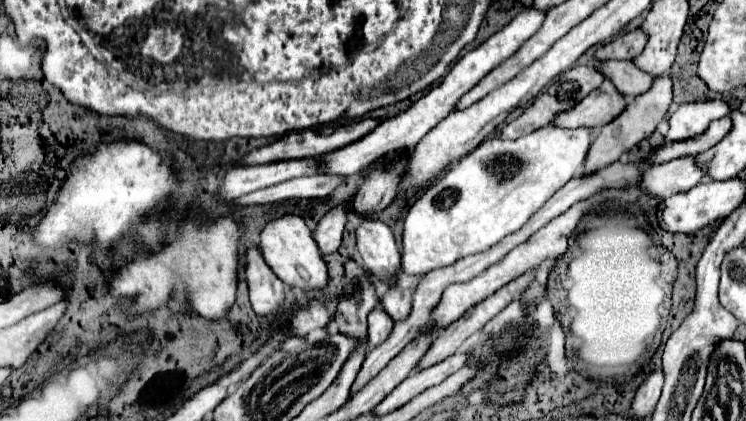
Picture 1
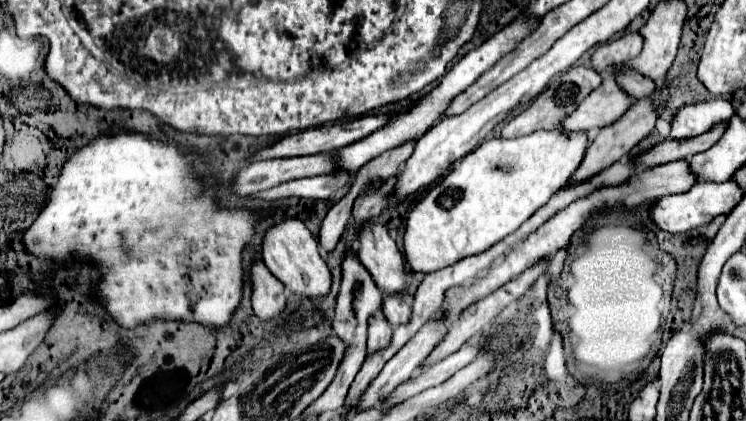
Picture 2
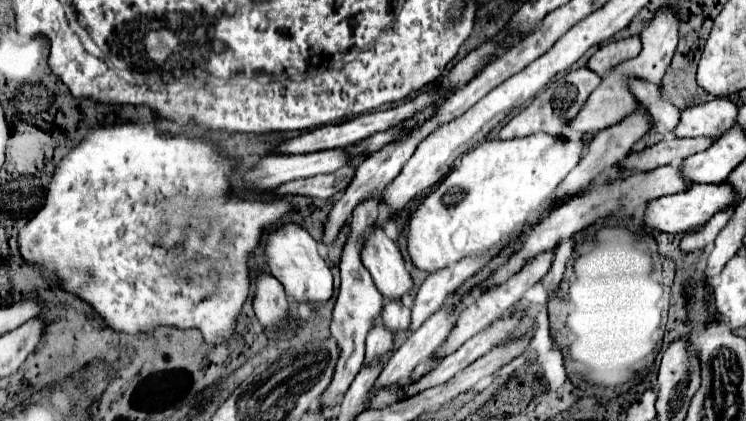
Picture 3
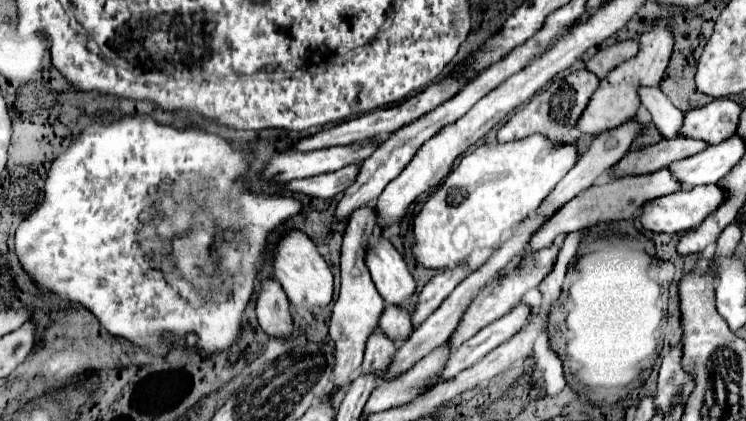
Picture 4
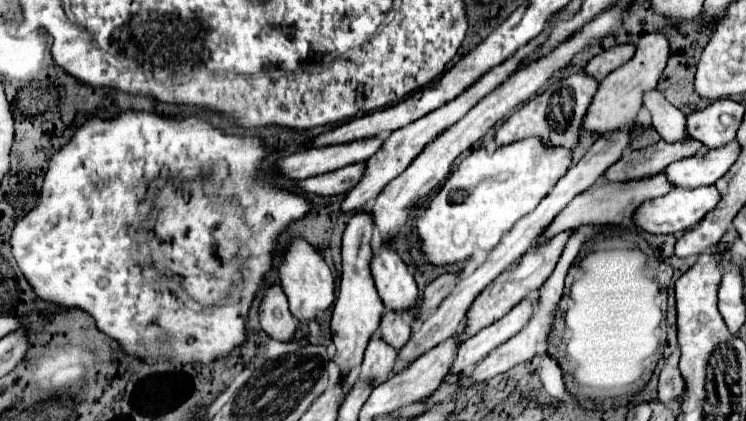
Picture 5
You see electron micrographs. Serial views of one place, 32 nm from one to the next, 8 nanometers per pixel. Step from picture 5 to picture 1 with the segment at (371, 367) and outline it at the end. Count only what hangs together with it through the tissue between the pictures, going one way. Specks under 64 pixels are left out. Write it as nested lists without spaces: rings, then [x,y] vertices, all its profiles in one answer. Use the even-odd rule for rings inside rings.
[[[378,304],[368,314],[368,348],[374,348],[376,344],[382,344],[388,338],[388,332],[392,332],[392,318],[384,310],[382,304]]]

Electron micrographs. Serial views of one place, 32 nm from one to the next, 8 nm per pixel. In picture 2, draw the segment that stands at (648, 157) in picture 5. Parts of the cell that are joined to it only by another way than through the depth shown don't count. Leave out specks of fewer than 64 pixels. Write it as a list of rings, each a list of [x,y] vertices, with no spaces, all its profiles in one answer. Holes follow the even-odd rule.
[[[724,120],[720,124],[714,124],[706,134],[688,138],[688,140],[672,140],[672,138],[668,138],[662,144],[654,146],[652,150],[640,154],[634,160],[634,166],[652,168],[652,166],[668,164],[668,162],[674,162],[674,160],[684,160],[684,158],[690,158],[690,156],[694,156],[698,152],[704,152],[704,150],[712,148],[722,138],[722,134],[728,130],[728,124],[730,122]]]

